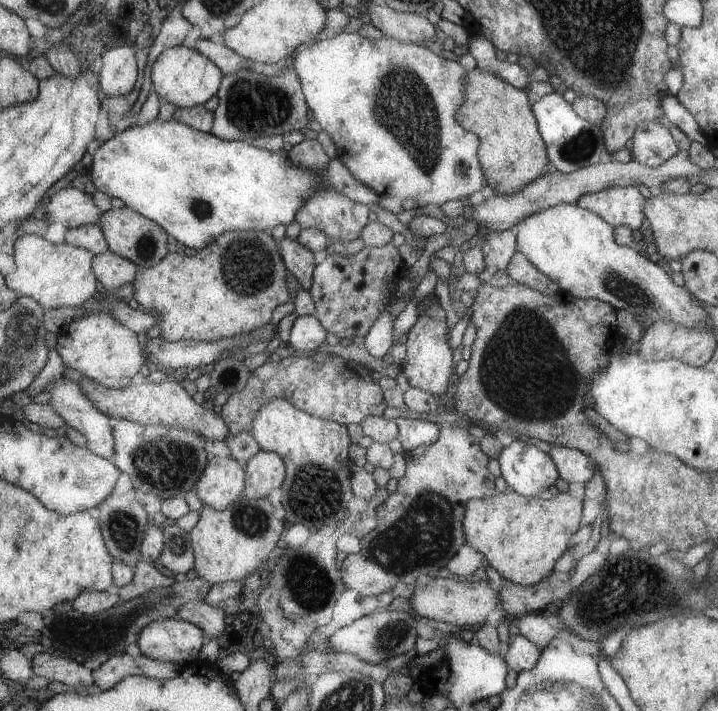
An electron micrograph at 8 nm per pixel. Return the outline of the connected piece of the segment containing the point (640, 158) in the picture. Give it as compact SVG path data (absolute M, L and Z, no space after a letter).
M640 122L632 138L632 160L646 167L659 166L679 152L671 131L659 122Z

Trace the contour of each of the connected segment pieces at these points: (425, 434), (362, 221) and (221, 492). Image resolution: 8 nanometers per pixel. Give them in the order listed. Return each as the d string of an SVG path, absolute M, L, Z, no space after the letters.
M396 418L398 428L396 438L402 444L404 452L419 445L428 445L438 437L439 424L425 419Z
M333 188L318 189L309 196L309 200L296 212L296 222L301 229L317 229L330 236L333 241L351 242L360 236L364 226L368 224L369 208L361 203L353 202Z
M212 457L194 486L203 505L222 511L243 496L243 468L231 457Z

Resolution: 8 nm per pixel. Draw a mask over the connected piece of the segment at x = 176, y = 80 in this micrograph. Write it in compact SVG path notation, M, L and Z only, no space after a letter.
M175 45L165 49L157 57L151 72L153 90L161 102L170 102L176 108L202 105L216 94L221 80L220 67L193 48Z

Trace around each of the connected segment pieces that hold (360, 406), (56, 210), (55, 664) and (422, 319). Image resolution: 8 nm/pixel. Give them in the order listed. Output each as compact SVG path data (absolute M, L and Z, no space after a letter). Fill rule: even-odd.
M289 355L277 362L263 363L250 371L246 385L228 396L221 406L220 415L227 424L229 434L249 432L253 417L271 399L285 399L300 411L341 425L357 424L365 415L381 417L387 407L377 385L377 377L363 365L337 355L329 355L318 363L307 357Z
M69 186L46 196L45 203L48 222L60 222L66 229L97 223L102 213L93 203L91 194Z
M42 652L34 654L30 661L32 674L35 676L44 676L49 681L57 680L72 688L94 684L91 671L73 659L53 657Z
M428 294L420 301L414 299L417 303L416 308L422 305L422 309L418 310L415 323L406 333L404 342L406 351L401 362L400 372L407 379L409 386L430 392L436 397L445 392L445 388L447 388L453 360L451 360L451 350L447 348L445 332L443 332L443 330L447 330L445 312L443 312L443 308L439 308L441 305L439 300L430 301L431 295L433 294Z

